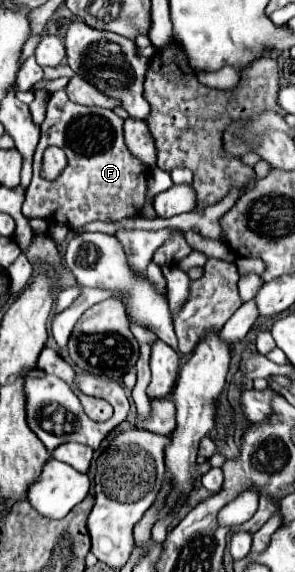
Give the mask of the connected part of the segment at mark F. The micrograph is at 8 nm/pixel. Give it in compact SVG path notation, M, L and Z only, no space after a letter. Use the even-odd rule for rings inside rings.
M54 92L48 102L46 118L42 122L42 138L34 152L34 176L26 190L22 214L26 218L54 218L66 224L74 234L94 220L124 220L140 216L146 202L146 168L134 158L122 134L124 120L106 108L92 108L74 104L64 92ZM46 146L60 146L66 152L68 166L58 180L48 182L40 178L42 152Z

